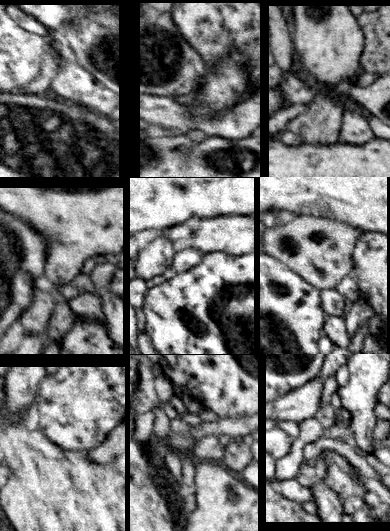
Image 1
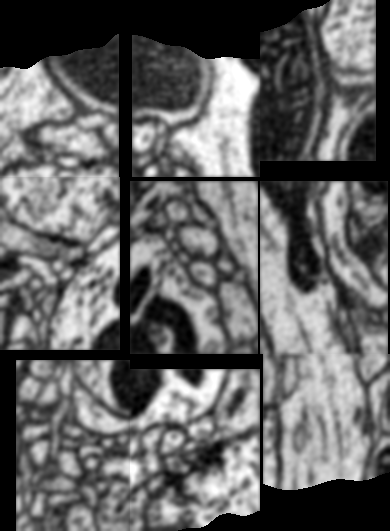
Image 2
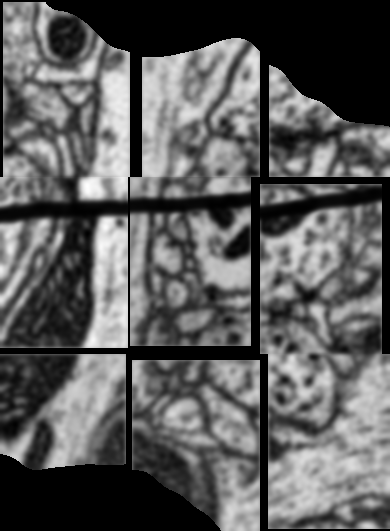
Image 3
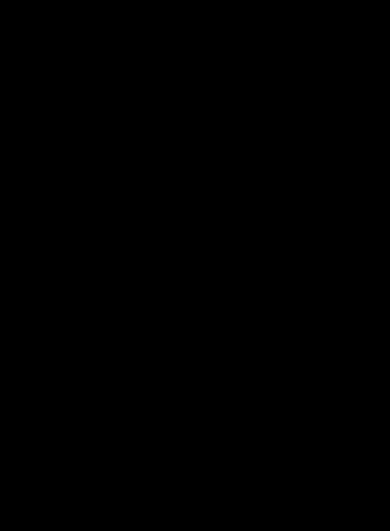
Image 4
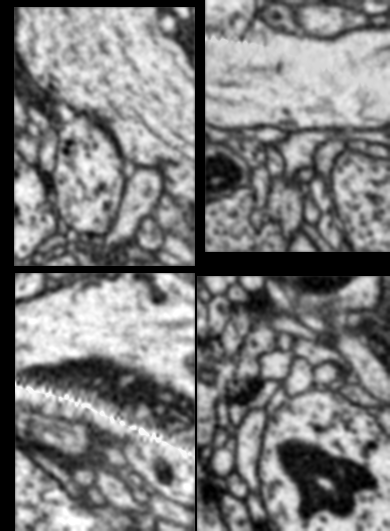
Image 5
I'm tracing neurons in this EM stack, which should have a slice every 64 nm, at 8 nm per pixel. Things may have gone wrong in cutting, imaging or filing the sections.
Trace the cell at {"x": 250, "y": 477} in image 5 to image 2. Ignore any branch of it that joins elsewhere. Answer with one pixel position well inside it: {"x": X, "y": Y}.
{"x": 95, "y": 418}

